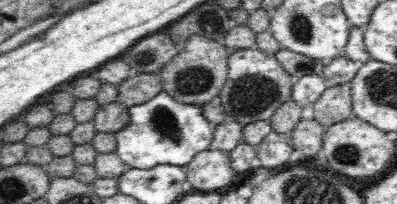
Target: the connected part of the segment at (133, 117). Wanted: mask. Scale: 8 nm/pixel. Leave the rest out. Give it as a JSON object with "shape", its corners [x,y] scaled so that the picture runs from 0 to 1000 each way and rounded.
{"shape":[[[408,446],[368,505],[322,529],[320,554],[325,569],[320,613],[287,647],[295,691],[290,745],[332,824],[378,828],[403,804],[463,814],[476,804],[496,750],[529,730],[544,598],[519,583],[499,515],[443,495],[426,456]]]}

